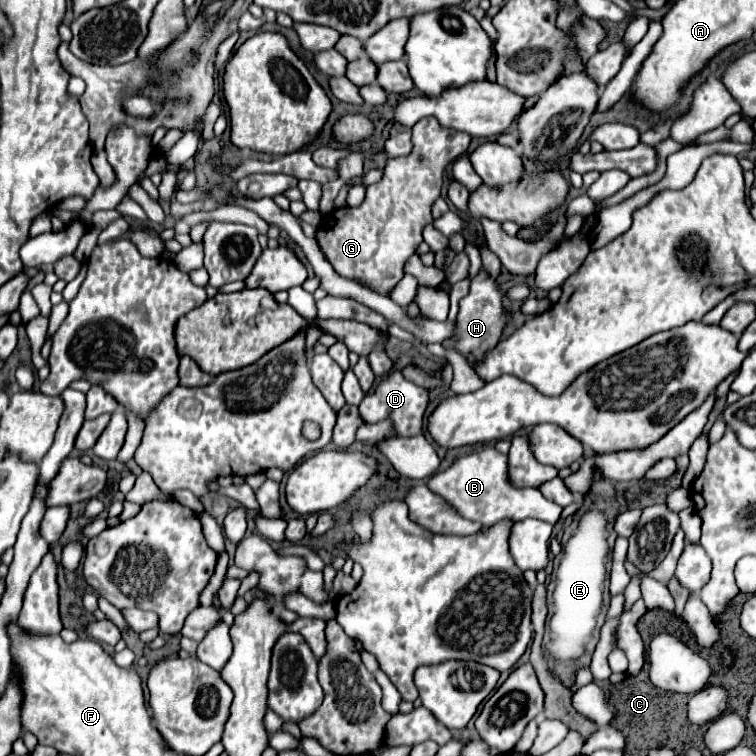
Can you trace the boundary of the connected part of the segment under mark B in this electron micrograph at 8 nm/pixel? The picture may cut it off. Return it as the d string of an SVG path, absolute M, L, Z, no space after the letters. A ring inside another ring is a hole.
M482 448L468 456L462 456L456 460L450 468L444 472L434 474L428 480L428 488L432 492L438 492L450 506L458 510L460 516L480 522L482 526L492 526L504 518L510 518L514 522L524 518L538 518L550 524L556 524L562 514L562 506L546 500L540 490L534 488L514 488L508 482L508 458L506 454L496 452L494 448Z

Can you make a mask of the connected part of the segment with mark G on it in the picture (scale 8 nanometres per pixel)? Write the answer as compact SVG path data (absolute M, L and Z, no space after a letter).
M422 118L412 128L414 150L402 158L390 158L384 166L382 180L366 188L366 200L358 208L338 208L324 216L316 240L334 270L344 278L358 278L368 288L388 294L402 280L402 266L422 242L424 226L432 224L432 204L440 196L444 170L452 160L462 156L470 146L466 132L442 128L438 120Z

